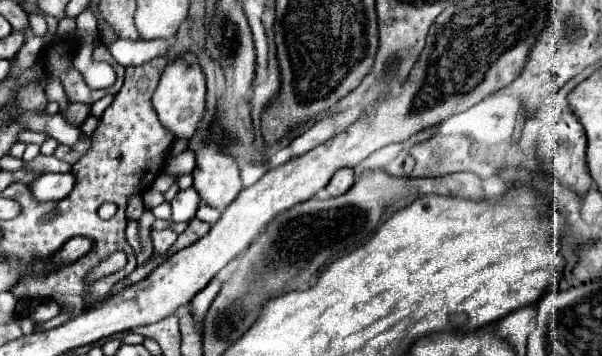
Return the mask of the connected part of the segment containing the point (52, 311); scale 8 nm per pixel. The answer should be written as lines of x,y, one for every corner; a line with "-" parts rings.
50,300
50,302
38,304
38,306
30,312
30,318
32,318
34,322
46,322
46,320
58,316
58,314
60,314
60,306
58,306
56,302

